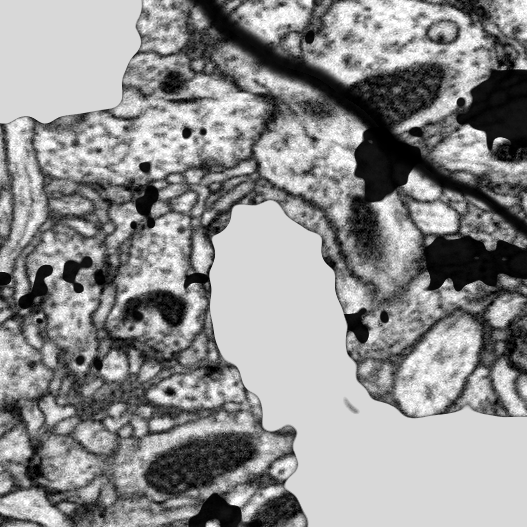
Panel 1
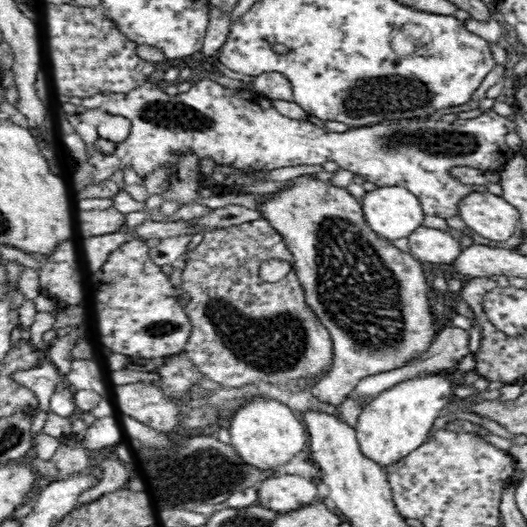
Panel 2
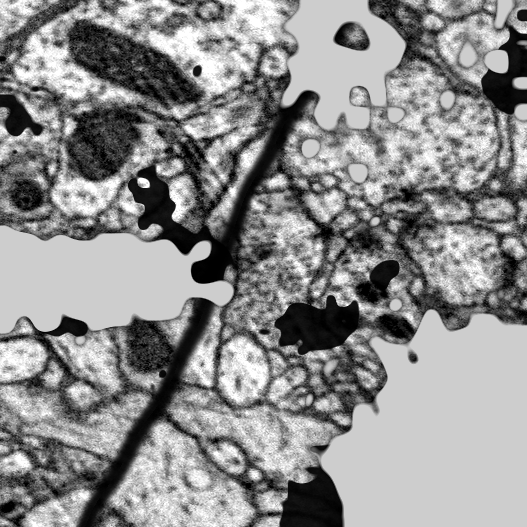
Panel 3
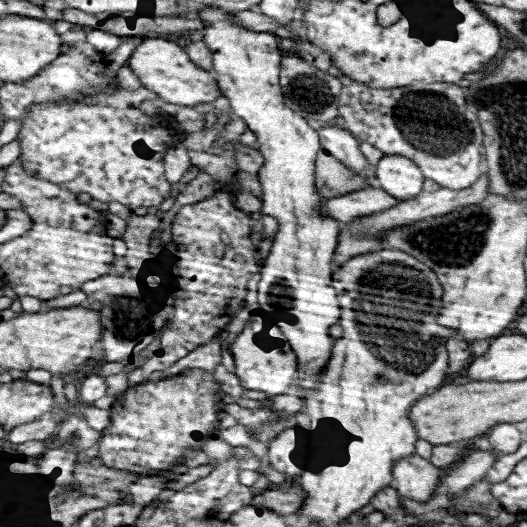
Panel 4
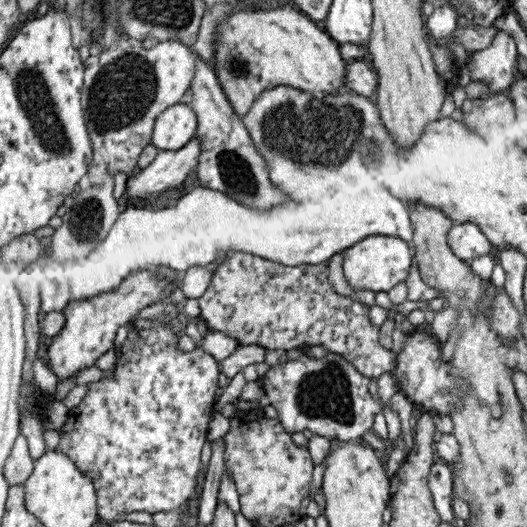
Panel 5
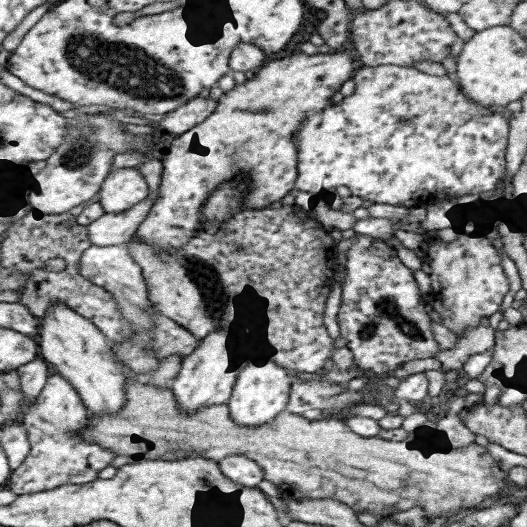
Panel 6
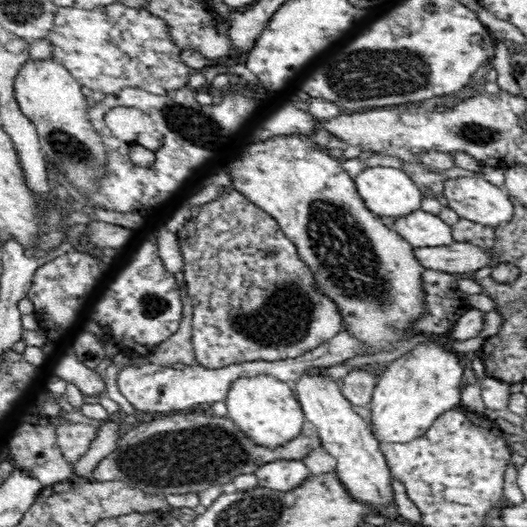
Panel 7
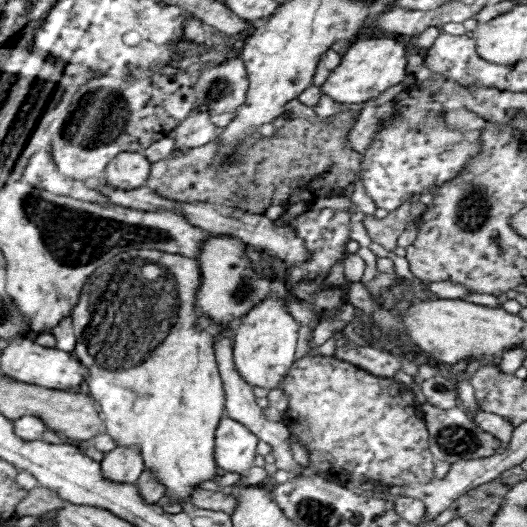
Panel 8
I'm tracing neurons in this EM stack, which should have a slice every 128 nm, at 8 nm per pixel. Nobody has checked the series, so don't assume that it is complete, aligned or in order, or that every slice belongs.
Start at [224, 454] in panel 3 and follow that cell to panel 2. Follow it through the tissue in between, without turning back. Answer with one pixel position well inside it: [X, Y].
[279, 493]

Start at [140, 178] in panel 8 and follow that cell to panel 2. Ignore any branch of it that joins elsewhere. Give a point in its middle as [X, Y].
[393, 213]

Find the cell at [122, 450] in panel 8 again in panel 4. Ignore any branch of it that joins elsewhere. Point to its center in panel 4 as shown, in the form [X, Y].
[413, 477]

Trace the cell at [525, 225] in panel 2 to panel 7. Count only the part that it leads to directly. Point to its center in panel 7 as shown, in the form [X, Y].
[523, 183]

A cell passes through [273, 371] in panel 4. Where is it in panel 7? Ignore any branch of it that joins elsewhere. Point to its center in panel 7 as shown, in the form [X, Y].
[265, 410]

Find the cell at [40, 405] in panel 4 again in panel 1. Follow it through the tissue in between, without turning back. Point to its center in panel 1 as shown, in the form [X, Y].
[12, 447]

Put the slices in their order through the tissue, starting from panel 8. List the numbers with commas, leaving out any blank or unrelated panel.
8, 4, 5, 3, 6, 1, 7, 2

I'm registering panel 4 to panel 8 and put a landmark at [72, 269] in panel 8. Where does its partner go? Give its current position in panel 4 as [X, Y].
[454, 269]

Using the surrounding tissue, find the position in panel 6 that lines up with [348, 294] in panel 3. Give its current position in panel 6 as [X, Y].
[368, 306]

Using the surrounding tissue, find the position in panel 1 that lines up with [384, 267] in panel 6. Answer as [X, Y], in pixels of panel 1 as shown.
[153, 252]

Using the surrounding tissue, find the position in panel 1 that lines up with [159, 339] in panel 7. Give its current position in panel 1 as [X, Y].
[184, 340]

